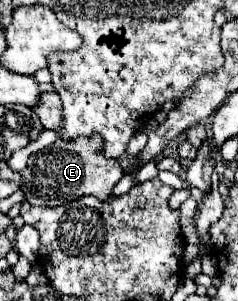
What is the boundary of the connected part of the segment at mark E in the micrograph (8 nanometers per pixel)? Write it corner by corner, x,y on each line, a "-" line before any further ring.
99,136
91,138
75,138
61,140
51,146
35,152
27,160
27,168
23,170
23,192
25,200
33,206
49,206
57,208
63,202
71,202
81,196
95,196
97,200
107,200
115,188
115,184
123,178
123,168
117,160
101,156
103,140

